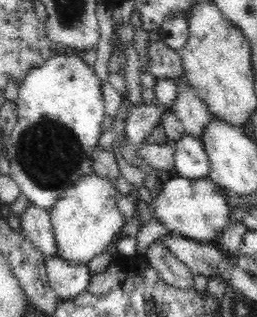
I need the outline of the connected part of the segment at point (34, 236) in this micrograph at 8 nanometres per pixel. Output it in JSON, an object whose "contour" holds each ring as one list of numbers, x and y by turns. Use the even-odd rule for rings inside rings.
{"contour":[[31,204,20,215,20,234,45,257,56,255,56,241,48,210]]}

